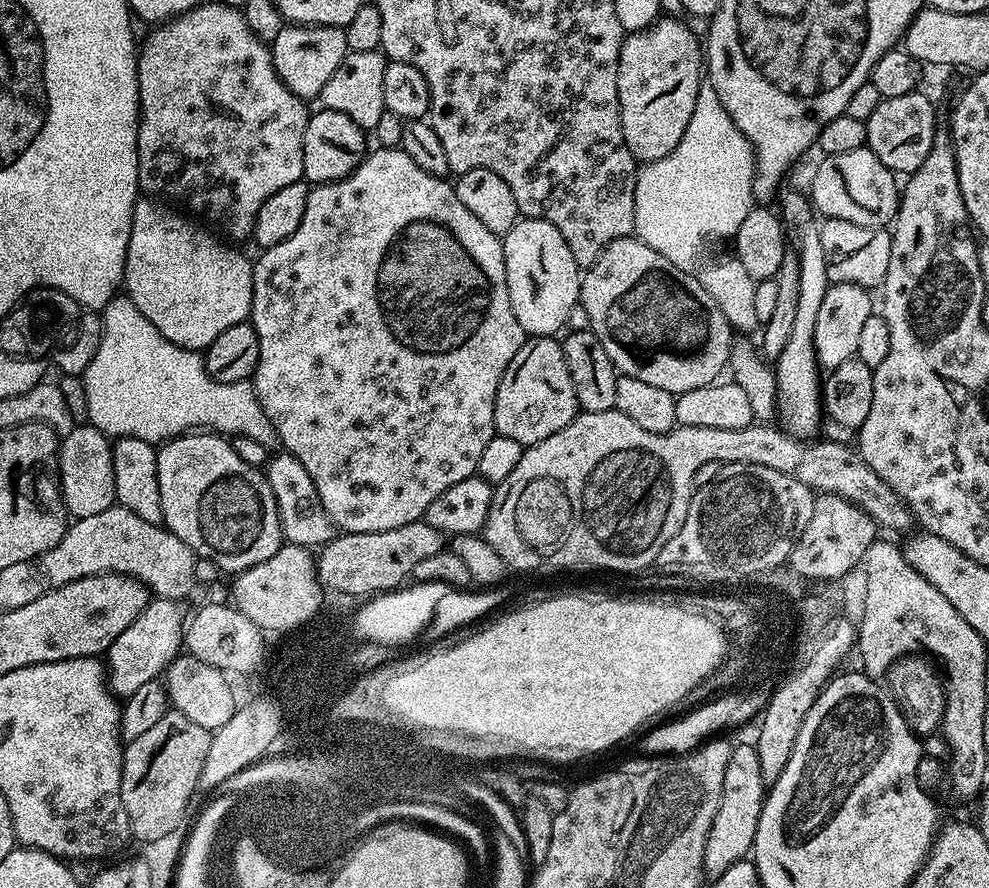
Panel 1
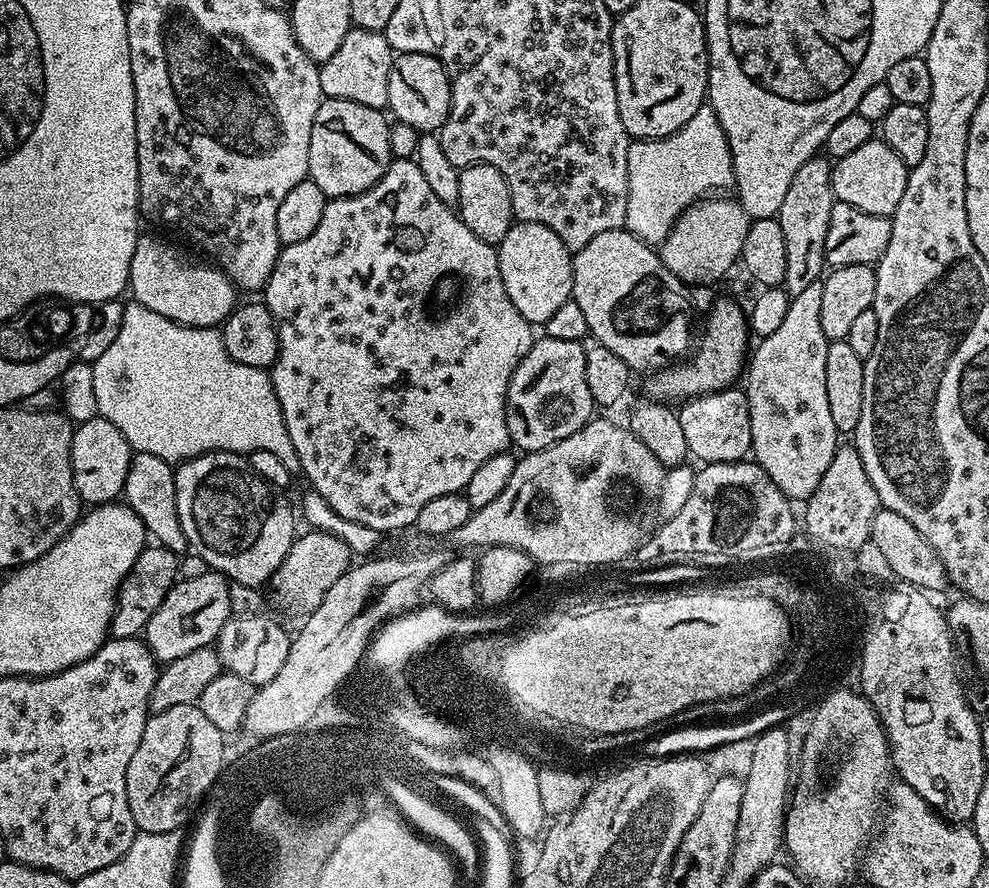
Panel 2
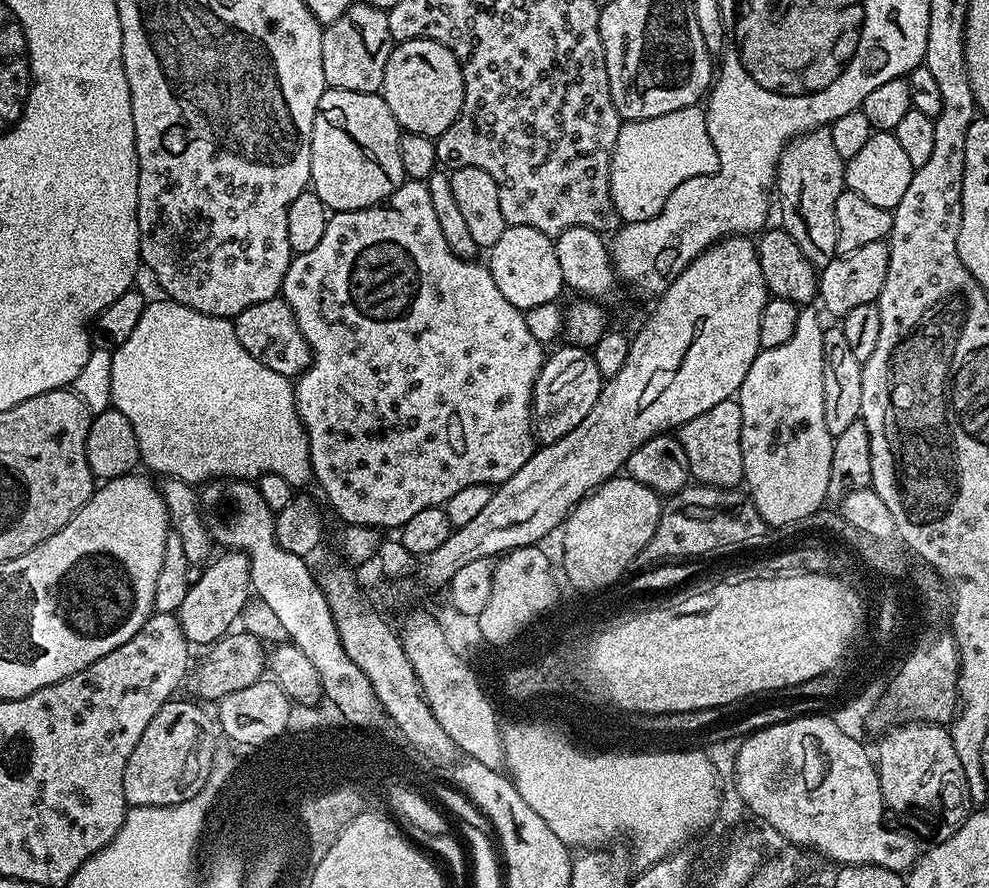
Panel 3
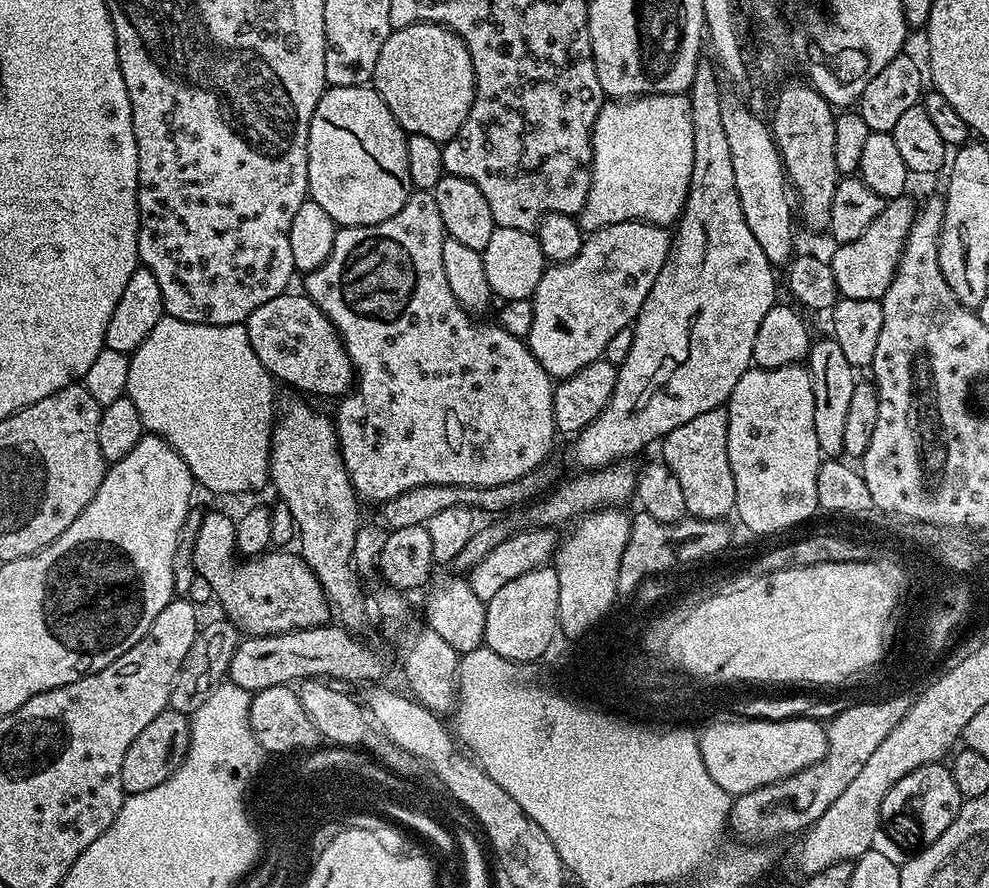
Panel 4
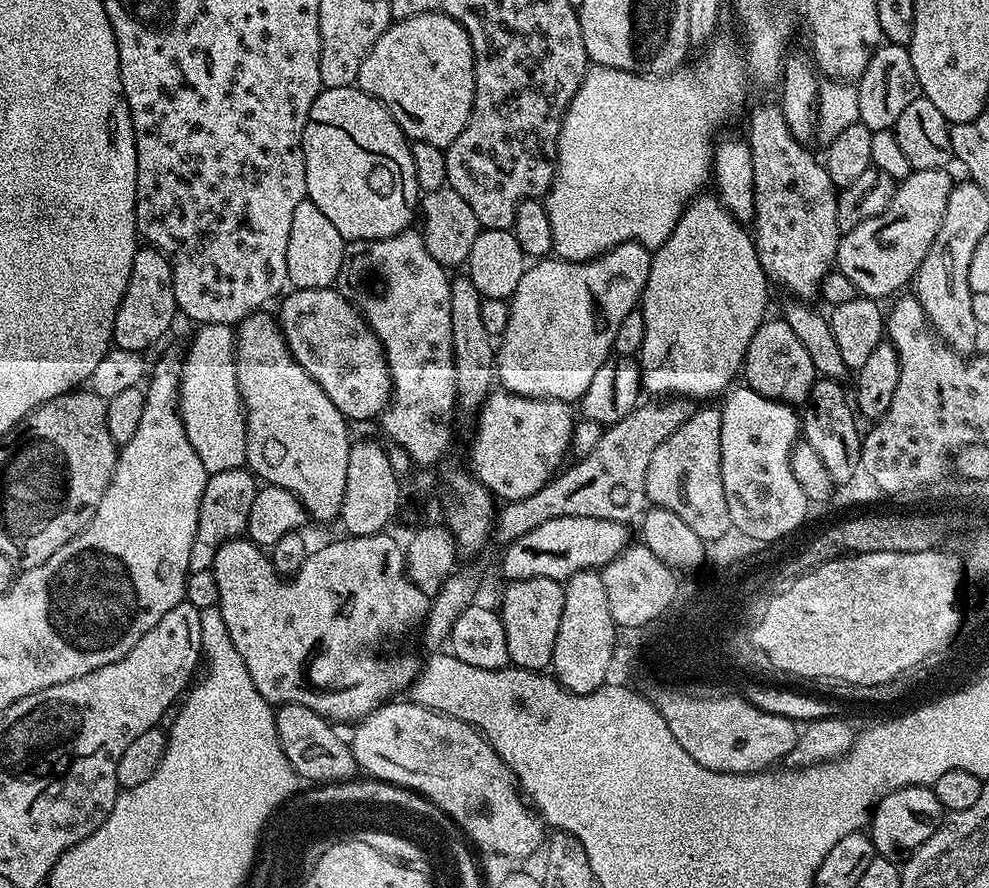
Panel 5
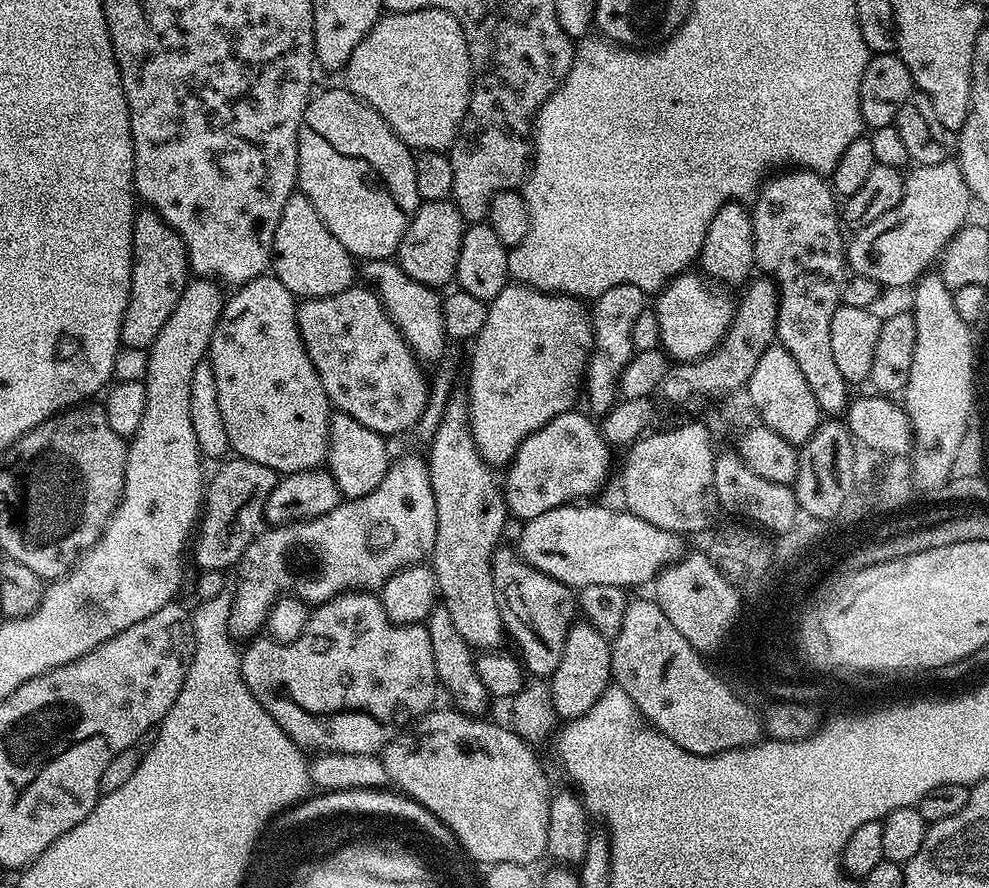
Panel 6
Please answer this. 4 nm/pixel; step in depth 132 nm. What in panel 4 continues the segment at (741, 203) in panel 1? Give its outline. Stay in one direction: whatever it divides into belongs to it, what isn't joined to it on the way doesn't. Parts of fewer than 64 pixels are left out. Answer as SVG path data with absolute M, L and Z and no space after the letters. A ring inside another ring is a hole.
M687 95L679 96L638 96L625 99L623 102L608 102L600 109L598 118L592 127L592 181L590 194L584 203L583 212L578 219L585 229L595 230L605 228L607 224L617 224L627 220L645 220L647 224L672 226L679 221L681 212L684 211L684 199L688 197L688 183L694 166L694 134L690 126L690 106Z

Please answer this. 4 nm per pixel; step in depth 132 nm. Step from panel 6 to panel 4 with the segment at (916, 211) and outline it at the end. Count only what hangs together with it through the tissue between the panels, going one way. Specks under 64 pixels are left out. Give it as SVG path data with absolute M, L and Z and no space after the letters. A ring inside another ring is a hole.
M905 194L887 201L882 214L878 214L878 218L870 222L862 238L854 238L854 242L839 245L835 249L837 252L830 256L841 297L883 301L886 290L890 290L890 282L898 270L898 262L902 258L902 250L910 234L910 226L916 217L918 204L917 201L912 201L910 196Z

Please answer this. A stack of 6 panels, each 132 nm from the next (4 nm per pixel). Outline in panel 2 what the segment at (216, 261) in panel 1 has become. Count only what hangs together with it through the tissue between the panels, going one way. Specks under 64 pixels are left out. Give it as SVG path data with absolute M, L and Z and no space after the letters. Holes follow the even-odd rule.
M141 235L134 246L134 258L130 258L130 274L128 288L131 299L135 303L146 306L154 314L162 314L162 318L170 318L179 324L191 328L215 328L223 325L229 314L238 307L238 289L230 277L211 263L195 264L184 256L179 256L170 245L156 236Z

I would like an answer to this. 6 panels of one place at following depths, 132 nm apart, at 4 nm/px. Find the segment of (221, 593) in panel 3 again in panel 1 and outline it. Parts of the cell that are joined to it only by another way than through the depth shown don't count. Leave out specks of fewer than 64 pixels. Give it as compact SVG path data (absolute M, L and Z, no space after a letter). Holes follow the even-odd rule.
M149 599L142 614L138 614L138 618L134 618L134 622L130 622L130 626L126 626L118 638L114 638L106 653L106 671L110 677L110 687L117 697L127 698L134 694L134 690L146 686L146 682L160 680L172 661L181 655L186 631L184 606L174 600Z

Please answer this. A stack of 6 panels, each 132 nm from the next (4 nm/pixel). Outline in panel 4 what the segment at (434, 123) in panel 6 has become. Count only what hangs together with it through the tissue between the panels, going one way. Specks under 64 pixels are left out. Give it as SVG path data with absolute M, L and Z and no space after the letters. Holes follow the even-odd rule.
M421 23L406 26L404 29L393 31L386 38L386 43L383 44L381 52L378 53L378 62L374 66L371 87L375 88L377 94L384 99L386 106L394 114L394 118L405 133L426 134L426 138L434 138L434 142L438 142L443 146L454 138L454 134L458 134L458 130L462 130L462 122L466 122L466 118L470 114L470 106L474 102L476 79L474 78L474 66L470 62L470 50L466 50L464 39L457 32L453 32L452 29L446 28L442 24Z

